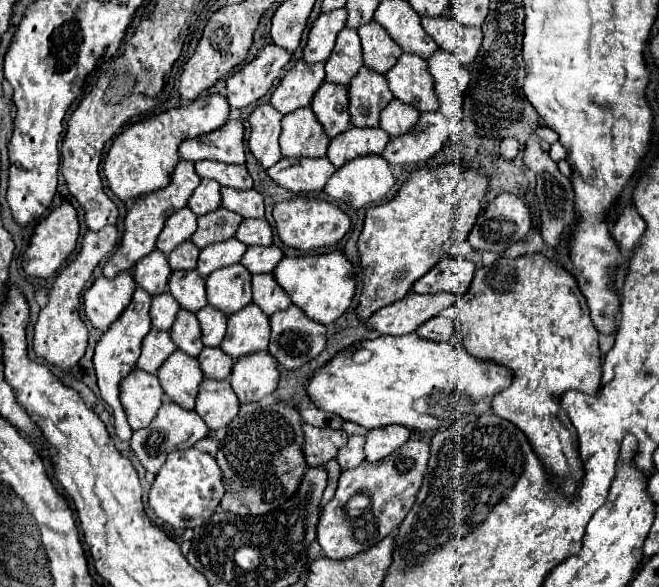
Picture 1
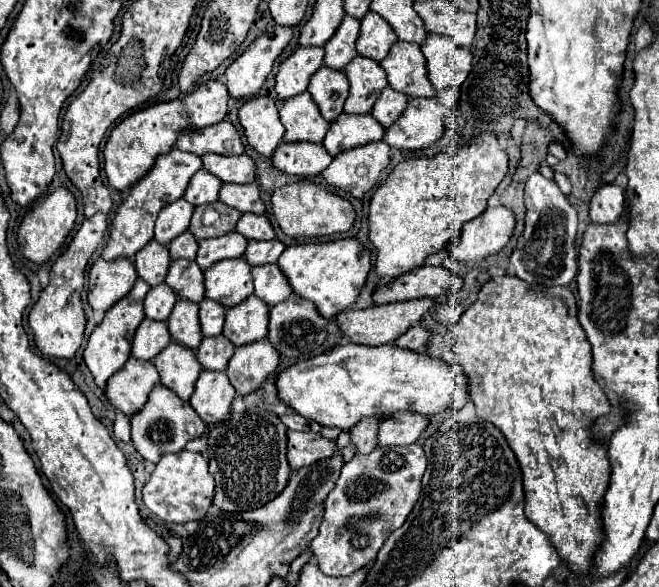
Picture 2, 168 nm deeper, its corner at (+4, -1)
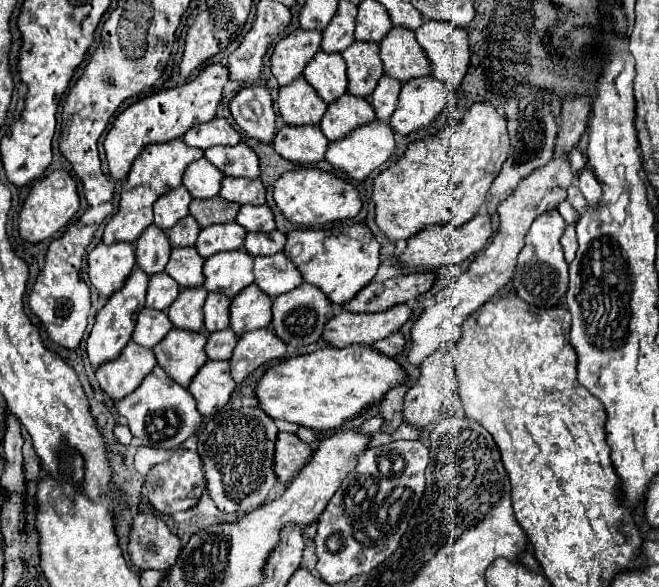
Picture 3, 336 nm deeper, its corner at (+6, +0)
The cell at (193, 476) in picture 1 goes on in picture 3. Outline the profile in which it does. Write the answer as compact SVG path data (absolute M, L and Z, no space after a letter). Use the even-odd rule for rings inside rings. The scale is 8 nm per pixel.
M175 448L167 462L151 468L151 472L145 478L145 488L149 492L149 502L155 506L155 510L163 514L175 514L193 508L205 490L205 474L199 454L185 448Z

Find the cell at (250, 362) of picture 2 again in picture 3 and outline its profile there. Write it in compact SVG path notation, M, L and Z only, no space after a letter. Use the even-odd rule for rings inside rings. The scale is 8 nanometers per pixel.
M271 328L243 334L231 356L231 376L237 384L241 384L245 376L249 376L261 364L273 358L281 358L285 356L285 352L287 344Z

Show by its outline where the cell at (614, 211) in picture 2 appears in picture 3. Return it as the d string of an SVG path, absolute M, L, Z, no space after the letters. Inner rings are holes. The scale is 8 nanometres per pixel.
M585 168L585 170L579 172L577 186L579 186L579 190L585 196L585 200L587 200L589 206L595 206L599 202L599 198L601 198L601 186L599 186L599 182L597 182L597 178L595 178L595 174L591 170Z

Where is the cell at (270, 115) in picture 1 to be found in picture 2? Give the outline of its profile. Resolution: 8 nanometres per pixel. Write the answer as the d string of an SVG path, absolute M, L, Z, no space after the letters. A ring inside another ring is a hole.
M255 97L241 105L239 121L245 129L247 143L263 157L271 157L283 137L277 103L269 97Z

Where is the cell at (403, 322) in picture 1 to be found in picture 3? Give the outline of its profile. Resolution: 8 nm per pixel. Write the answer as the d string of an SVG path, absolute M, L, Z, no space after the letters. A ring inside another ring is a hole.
M399 304L375 314L353 314L343 310L325 324L323 340L335 348L351 344L369 346L397 332L409 320L409 316L411 308L407 304Z

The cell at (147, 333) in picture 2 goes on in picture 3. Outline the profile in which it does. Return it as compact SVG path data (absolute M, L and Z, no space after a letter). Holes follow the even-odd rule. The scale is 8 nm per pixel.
M143 308L137 316L137 326L133 332L133 340L145 348L153 348L155 344L161 342L161 338L165 338L165 334L171 330L171 320L167 316L167 312L159 312L159 310L151 310L151 308Z

